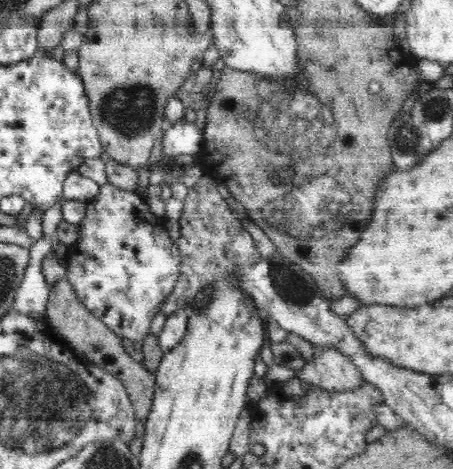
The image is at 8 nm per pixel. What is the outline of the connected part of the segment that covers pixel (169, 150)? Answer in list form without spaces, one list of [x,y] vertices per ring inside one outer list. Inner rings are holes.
[[[178,122],[164,130],[161,146],[162,156],[173,158],[179,154],[200,154],[203,146],[203,135],[198,124],[192,122]]]

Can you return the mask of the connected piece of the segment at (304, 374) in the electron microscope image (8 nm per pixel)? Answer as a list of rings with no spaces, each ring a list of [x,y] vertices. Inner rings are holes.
[[[315,345],[312,362],[297,371],[296,377],[322,390],[338,392],[356,390],[363,380],[358,367],[335,346],[320,348]]]

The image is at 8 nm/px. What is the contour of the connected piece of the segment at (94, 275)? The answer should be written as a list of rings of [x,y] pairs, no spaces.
[[[109,183],[101,186],[100,196],[87,202],[85,214],[86,217],[77,224],[81,232],[79,240],[67,247],[66,279],[73,286],[80,302],[100,318],[110,331],[120,338],[141,341],[150,333],[152,318],[160,312],[179,279],[180,249],[168,235],[166,227],[162,226],[167,218],[158,217],[158,224],[146,222],[142,219],[144,216],[152,216],[152,220],[156,220],[147,199],[143,199],[136,191],[121,190]]]

